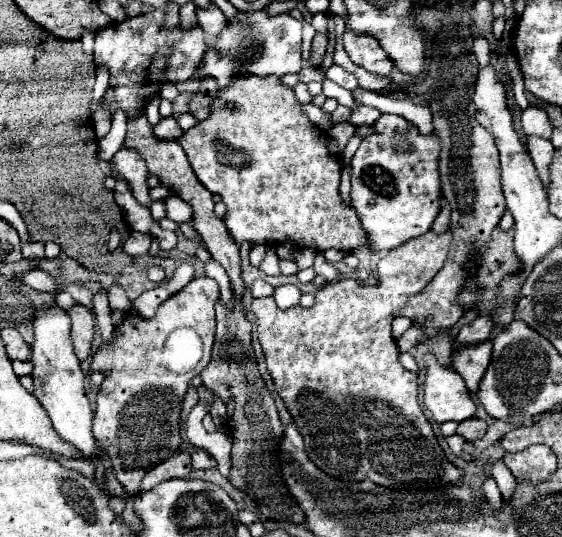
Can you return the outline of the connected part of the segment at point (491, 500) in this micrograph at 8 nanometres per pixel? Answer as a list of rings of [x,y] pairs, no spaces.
[[[488,478],[484,482],[484,496],[486,496],[490,508],[500,510],[500,506],[502,506],[502,494],[500,494],[500,490],[498,490],[498,486],[496,486],[496,482],[492,478]]]

